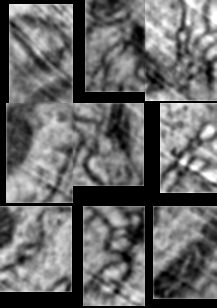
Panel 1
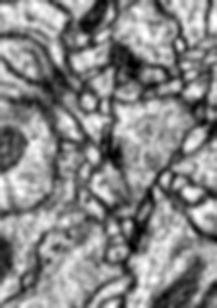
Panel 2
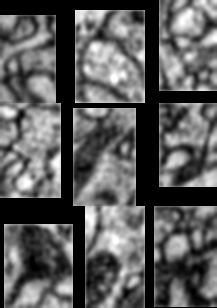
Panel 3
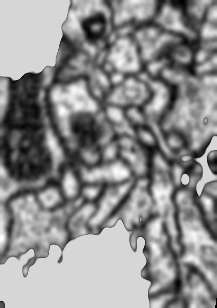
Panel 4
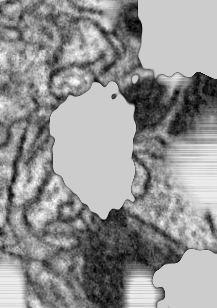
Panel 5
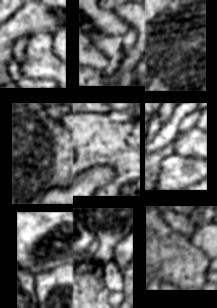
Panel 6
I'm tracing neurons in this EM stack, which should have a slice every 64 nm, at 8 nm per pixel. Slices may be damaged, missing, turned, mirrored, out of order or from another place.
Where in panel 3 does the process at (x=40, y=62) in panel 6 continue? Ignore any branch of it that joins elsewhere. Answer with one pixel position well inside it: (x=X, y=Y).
(x=191, y=130)

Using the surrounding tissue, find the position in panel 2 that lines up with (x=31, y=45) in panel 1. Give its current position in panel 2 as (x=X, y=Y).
(x=6, y=60)

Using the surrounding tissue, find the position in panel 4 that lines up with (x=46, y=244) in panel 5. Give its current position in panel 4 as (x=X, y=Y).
(x=156, y=291)

